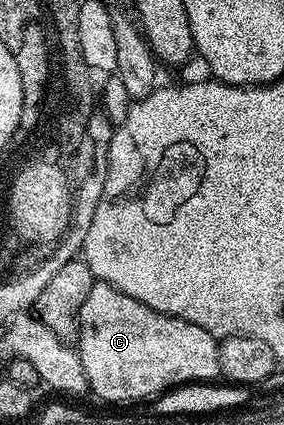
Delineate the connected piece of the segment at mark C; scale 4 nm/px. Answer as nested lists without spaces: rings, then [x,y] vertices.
[[[98,286],[98,290],[88,292],[84,308],[80,308],[76,349],[89,393],[106,402],[138,402],[141,398],[153,400],[186,383],[213,383],[222,372],[218,343],[219,339],[204,328],[183,318],[156,312],[132,296],[122,298],[122,294],[106,290],[106,286]]]

